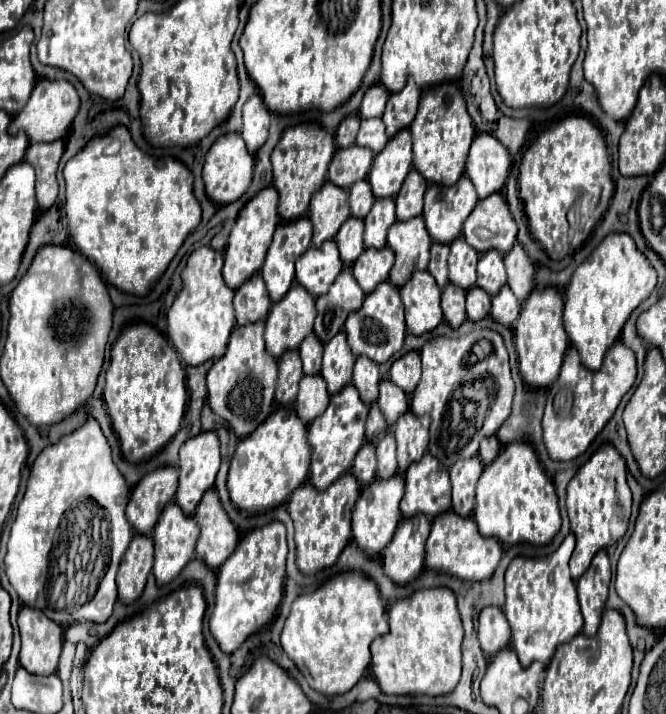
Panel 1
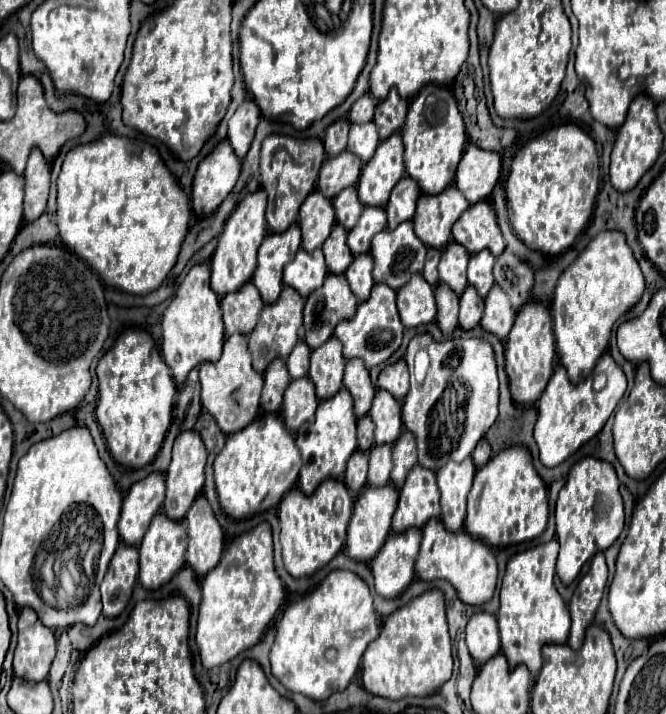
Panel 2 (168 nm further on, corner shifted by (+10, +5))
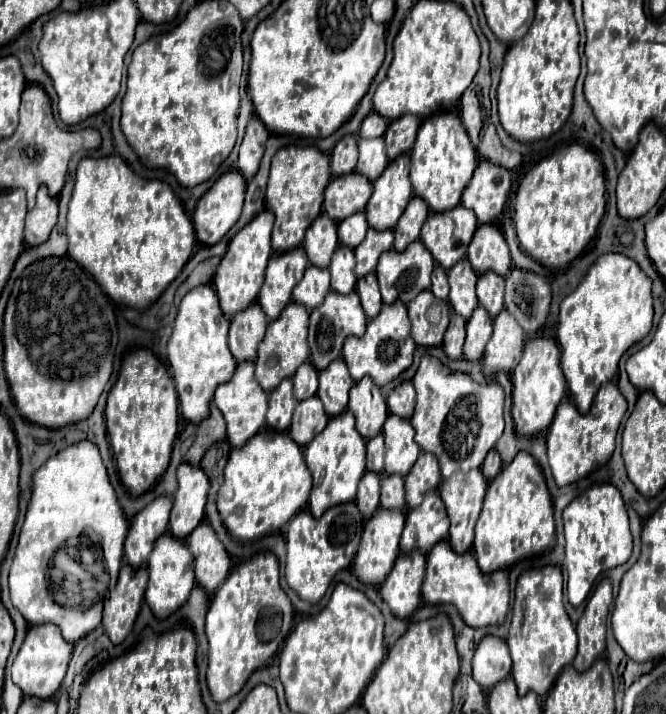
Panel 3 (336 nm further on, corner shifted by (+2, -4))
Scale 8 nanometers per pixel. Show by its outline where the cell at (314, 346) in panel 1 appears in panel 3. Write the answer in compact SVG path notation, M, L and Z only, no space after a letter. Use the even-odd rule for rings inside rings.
M309 361L297 369L297 373L293 375L297 401L315 395L315 391L317 391L317 377L319 377L319 373L317 373L315 365L309 363Z

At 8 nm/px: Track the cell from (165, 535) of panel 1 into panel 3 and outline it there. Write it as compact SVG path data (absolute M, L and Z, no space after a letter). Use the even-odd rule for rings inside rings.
M165 533L165 537L161 537L161 541L157 541L157 545L153 547L153 553L147 563L147 571L149 571L149 583L145 589L145 601L149 603L151 611L159 619L163 619L163 617L171 615L173 611L177 611L187 601L187 597L195 585L193 555L189 553L187 543L173 537L171 533Z

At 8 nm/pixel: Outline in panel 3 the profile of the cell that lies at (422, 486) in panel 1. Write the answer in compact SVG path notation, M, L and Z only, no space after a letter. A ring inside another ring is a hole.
M429 491L423 497L423 503L417 509L407 513L405 529L401 535L401 553L409 553L419 549L421 553L429 553L429 549L445 539L449 533L449 515L437 491Z

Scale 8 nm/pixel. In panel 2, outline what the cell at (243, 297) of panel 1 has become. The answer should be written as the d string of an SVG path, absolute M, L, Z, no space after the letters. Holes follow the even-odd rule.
M249 282L245 288L231 292L229 296L223 296L221 308L223 308L223 322L225 322L225 336L231 336L235 332L247 336L263 310L263 300L257 292L257 288Z

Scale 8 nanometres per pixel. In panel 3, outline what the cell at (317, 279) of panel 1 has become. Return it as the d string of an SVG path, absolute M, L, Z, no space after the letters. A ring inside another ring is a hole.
M309 265L309 269L305 269L305 277L293 289L293 299L307 309L315 309L329 291L329 269L317 269L315 265Z

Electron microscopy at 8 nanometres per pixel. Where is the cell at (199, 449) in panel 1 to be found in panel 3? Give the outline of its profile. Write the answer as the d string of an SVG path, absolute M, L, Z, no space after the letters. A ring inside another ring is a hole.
M185 463L177 467L177 481L179 487L173 495L169 531L179 539L187 539L205 517L209 477L203 467Z

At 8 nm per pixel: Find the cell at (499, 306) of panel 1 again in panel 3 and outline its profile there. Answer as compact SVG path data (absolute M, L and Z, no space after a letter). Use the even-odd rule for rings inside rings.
M503 309L493 319L493 335L485 349L485 367L483 371L497 373L497 371L513 371L521 359L521 349L525 345L525 333L517 325L517 319Z

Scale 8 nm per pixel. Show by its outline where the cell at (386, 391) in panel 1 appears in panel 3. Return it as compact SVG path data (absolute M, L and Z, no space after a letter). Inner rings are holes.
M389 415L383 425L385 435L385 473L407 475L421 453L419 445L415 443L413 427L407 419L397 415Z

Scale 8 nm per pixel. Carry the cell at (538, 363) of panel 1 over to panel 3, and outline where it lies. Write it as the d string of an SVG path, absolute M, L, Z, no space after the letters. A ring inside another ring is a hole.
M533 337L525 343L523 355L515 371L511 373L513 381L513 421L517 433L537 435L545 431L555 415L555 409L565 395L565 375L559 365L559 347L551 337Z

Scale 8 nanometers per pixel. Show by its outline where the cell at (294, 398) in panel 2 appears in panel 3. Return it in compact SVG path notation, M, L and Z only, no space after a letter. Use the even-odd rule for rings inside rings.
M317 395L303 399L297 403L297 409L293 413L289 437L299 445L307 445L315 435L319 435L325 429L327 421L329 417L323 411L323 405Z

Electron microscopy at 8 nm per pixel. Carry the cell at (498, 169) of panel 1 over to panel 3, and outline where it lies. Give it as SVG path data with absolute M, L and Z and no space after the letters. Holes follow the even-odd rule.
M479 161L473 181L465 187L461 203L473 209L479 223L489 223L499 217L511 189L511 175L501 165Z

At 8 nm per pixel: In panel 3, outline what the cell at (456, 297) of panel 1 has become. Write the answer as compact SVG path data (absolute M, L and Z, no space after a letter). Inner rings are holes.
M451 313L449 319L449 327L445 331L445 339L443 339L443 349L451 359L461 357L463 353L463 341L465 341L465 319Z

